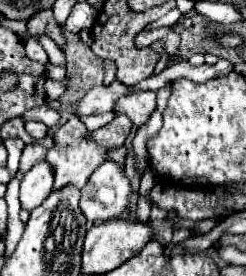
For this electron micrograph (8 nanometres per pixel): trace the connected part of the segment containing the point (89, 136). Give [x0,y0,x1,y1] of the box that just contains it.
[46,113,132,189]

